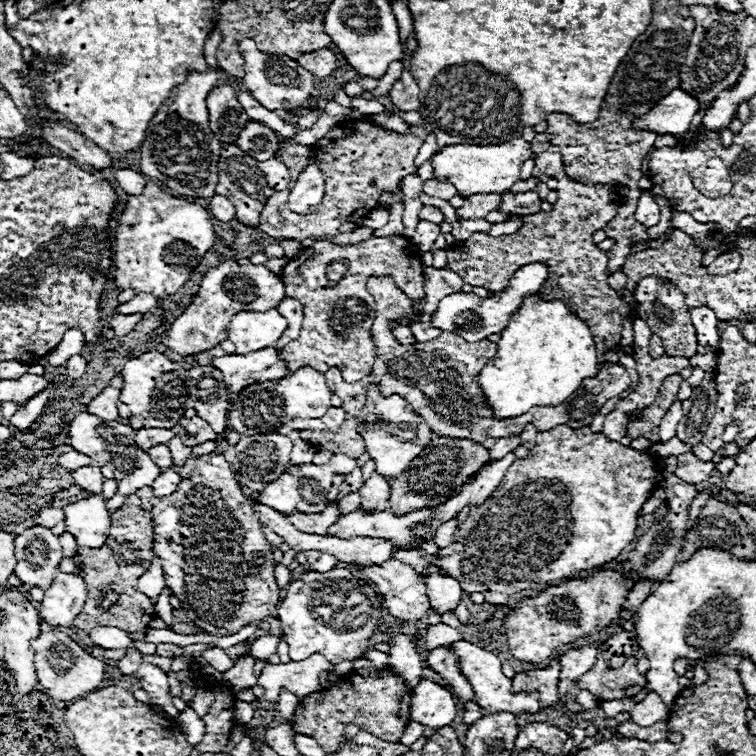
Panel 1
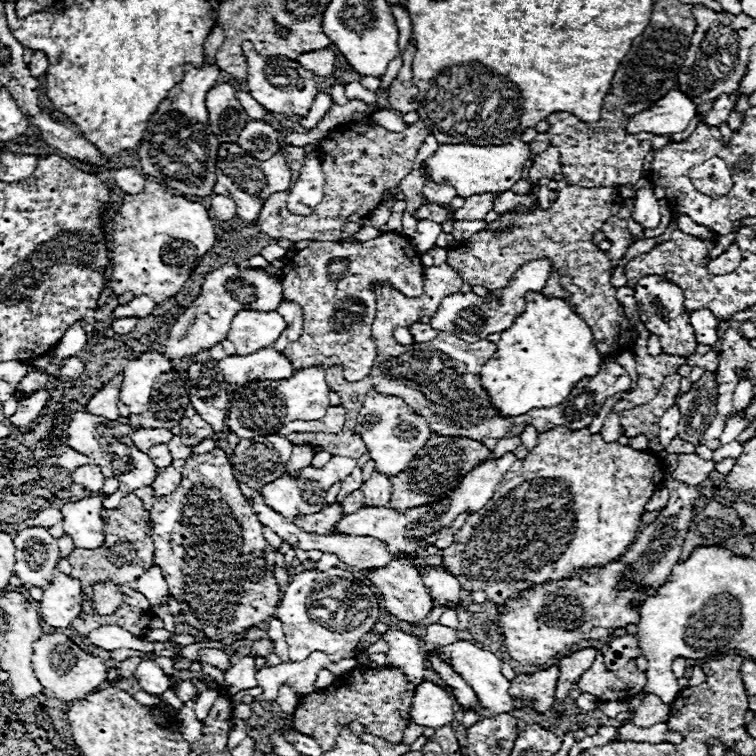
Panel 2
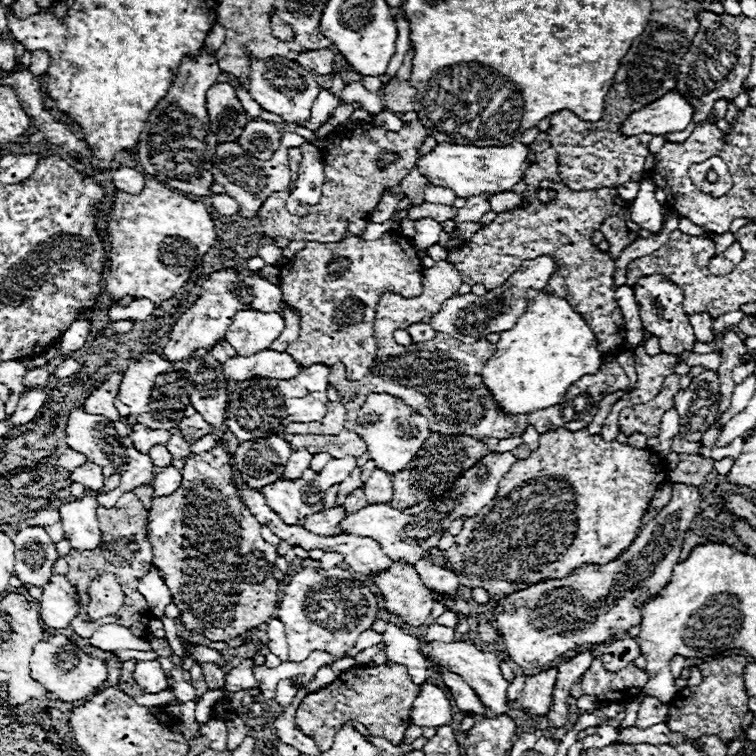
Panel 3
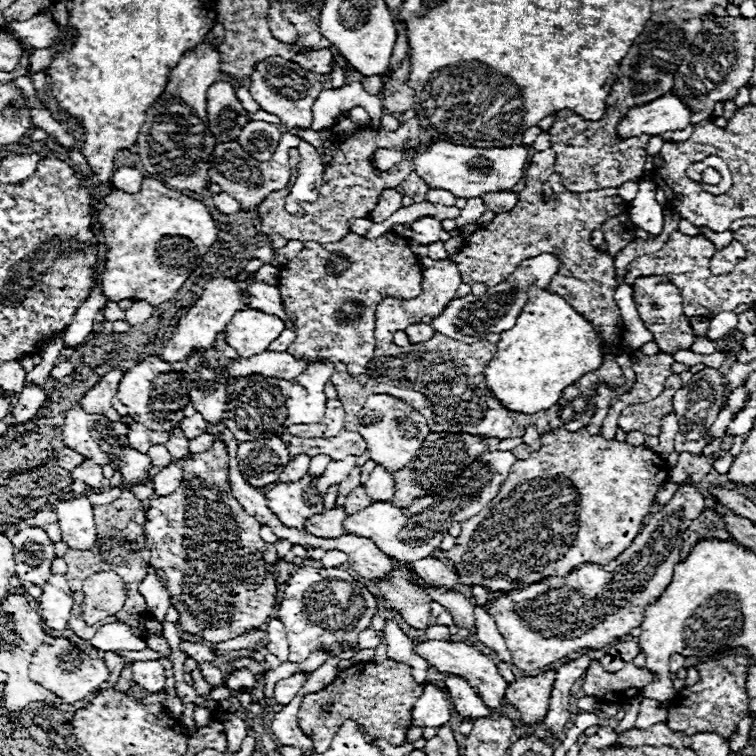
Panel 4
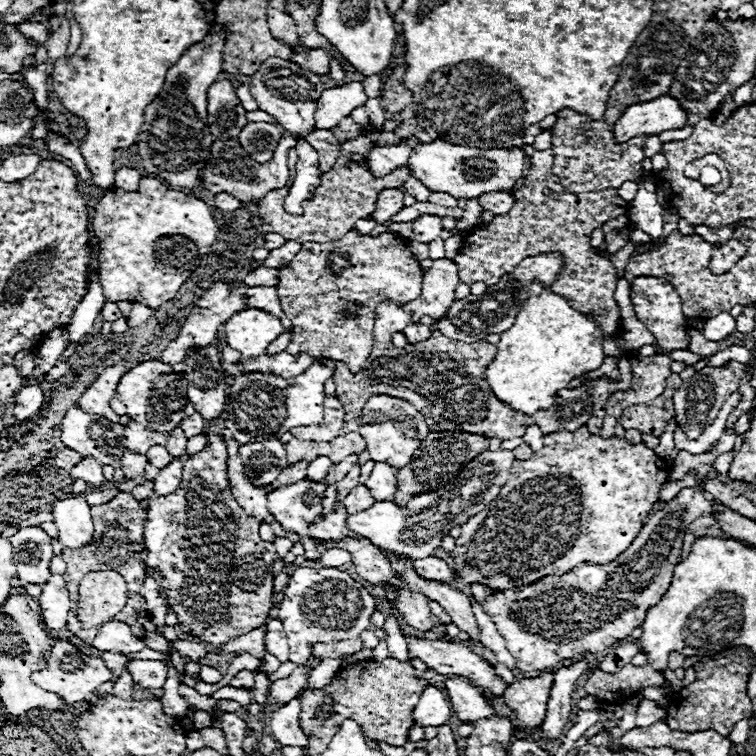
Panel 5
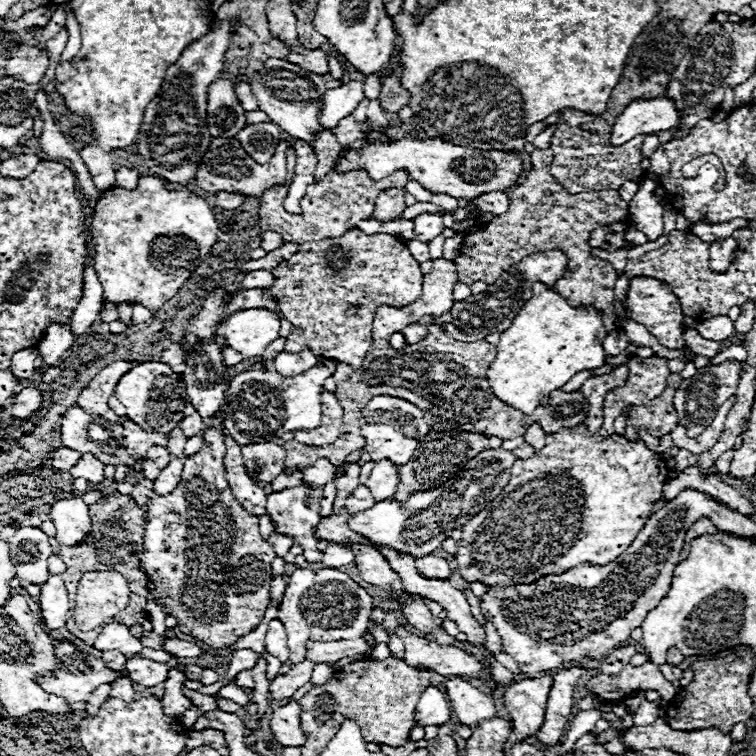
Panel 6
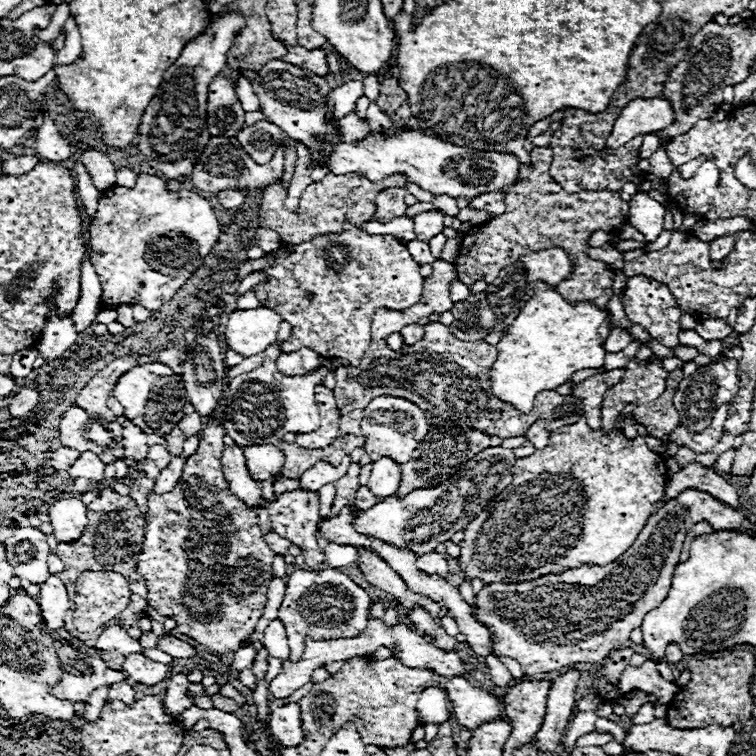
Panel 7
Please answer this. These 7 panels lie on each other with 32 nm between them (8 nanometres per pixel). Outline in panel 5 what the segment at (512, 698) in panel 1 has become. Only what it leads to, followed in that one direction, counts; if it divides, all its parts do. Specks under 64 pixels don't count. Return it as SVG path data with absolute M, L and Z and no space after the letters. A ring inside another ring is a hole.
M406 636L406 642L408 642L408 658L418 658L428 668L432 668L444 676L456 676L456 674L466 676L468 680L476 682L484 690L484 694L488 694L488 698L492 698L492 700L506 690L506 684L494 676L492 664L462 644L454 644L454 642L448 644L448 642L440 642L440 640L424 640L424 638L414 638L414 636Z

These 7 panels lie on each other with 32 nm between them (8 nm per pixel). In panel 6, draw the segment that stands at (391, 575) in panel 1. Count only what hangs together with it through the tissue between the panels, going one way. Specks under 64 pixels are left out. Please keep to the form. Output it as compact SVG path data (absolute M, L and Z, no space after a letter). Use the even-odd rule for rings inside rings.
M414 600L410 604L404 604L400 602L400 608L404 612L404 618L408 620L408 624L412 624L416 630L420 632L426 632L426 634L432 634L436 642L440 642L440 646L454 646L456 644L456 638L454 636L448 636L442 628L440 628L440 622L438 618L434 618L430 614L430 610L420 602L420 600Z

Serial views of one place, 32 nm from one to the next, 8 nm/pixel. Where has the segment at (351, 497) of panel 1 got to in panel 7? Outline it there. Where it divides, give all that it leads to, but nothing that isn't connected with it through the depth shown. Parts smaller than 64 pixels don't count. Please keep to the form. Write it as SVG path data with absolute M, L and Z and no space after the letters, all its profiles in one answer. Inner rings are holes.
M360 486L360 490L358 490L358 508L360 510L366 510L366 508L372 508L376 502L378 502L378 498L366 488L366 486Z

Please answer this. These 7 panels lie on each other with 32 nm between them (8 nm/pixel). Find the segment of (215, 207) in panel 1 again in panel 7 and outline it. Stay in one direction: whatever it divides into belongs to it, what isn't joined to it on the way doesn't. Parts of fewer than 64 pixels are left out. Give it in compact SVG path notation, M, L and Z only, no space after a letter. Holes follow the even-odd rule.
M222 190L222 192L218 192L216 194L218 196L218 200L220 200L220 204L228 210L228 208L238 208L242 202L244 202L244 198L246 198L246 194L244 194L244 190Z

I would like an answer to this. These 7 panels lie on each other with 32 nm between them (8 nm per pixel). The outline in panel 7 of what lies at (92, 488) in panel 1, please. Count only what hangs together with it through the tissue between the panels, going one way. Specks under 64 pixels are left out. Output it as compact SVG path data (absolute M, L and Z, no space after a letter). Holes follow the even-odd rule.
M82 452L80 458L68 468L72 478L86 478L90 482L100 482L104 478L104 462L94 452Z

